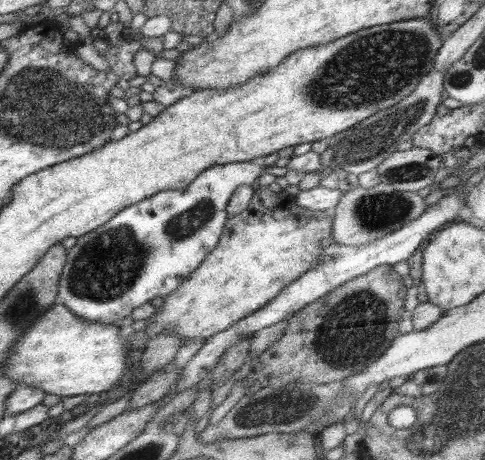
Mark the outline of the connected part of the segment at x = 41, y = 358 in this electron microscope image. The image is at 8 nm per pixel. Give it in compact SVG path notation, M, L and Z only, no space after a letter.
M62 304L49 305L15 340L15 344L11 346L11 356L4 360L2 372L17 385L38 388L44 394L55 394L59 397L98 394L109 390L121 378L129 351L127 340L117 334L118 329L119 325L115 323L103 324L77 318Z

